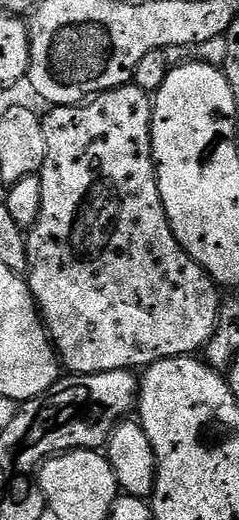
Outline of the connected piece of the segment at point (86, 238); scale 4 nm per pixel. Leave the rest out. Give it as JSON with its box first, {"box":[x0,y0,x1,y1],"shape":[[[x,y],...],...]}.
{"box":[26,85,220,375],"shape":[[[133,85],[114,87],[95,95],[89,101],[83,101],[74,107],[51,106],[50,112],[42,115],[44,125],[44,141],[48,141],[48,153],[44,157],[44,165],[40,172],[42,192],[40,193],[40,217],[26,231],[26,271],[30,291],[34,301],[50,332],[50,341],[61,366],[72,375],[91,375],[92,373],[108,373],[116,369],[145,369],[161,359],[171,359],[181,355],[194,355],[205,348],[206,343],[214,335],[218,324],[218,308],[220,306],[219,284],[212,276],[207,275],[197,261],[176,241],[172,233],[172,225],[164,213],[164,201],[160,201],[158,188],[158,168],[154,166],[152,153],[152,113],[154,105],[151,92]]]}

